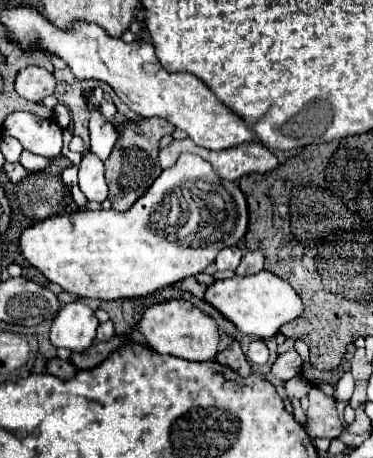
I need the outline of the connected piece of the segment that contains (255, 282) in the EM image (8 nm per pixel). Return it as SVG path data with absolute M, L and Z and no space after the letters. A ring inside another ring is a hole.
M265 269L255 275L235 275L231 279L215 281L213 285L209 285L205 299L213 307L217 307L229 321L233 321L241 333L255 335L261 339L277 335L281 325L295 321L303 315L303 299L299 297L299 293L287 281Z

